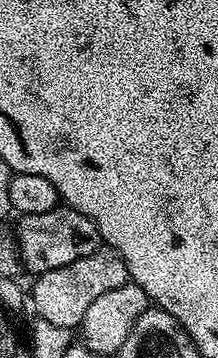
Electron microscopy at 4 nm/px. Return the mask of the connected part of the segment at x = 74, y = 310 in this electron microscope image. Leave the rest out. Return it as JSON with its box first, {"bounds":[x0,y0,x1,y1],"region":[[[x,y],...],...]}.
{"bounds":[30,245,130,328],"region":[[[101,245],[94,253],[86,257],[78,257],[78,261],[70,261],[70,265],[62,265],[62,269],[50,269],[46,273],[33,278],[30,287],[30,303],[36,306],[35,314],[39,318],[50,321],[50,325],[79,328],[82,317],[86,317],[86,309],[102,293],[110,293],[110,289],[122,289],[122,285],[130,282],[126,261],[111,247]]]}

